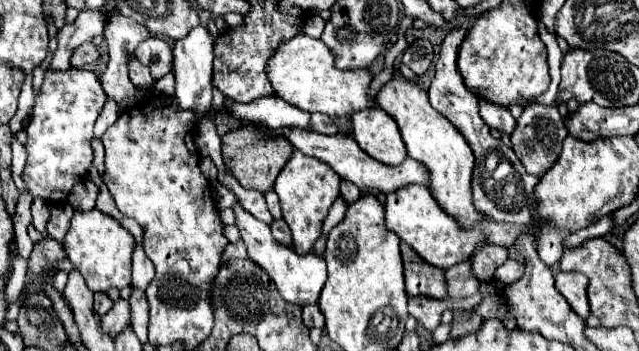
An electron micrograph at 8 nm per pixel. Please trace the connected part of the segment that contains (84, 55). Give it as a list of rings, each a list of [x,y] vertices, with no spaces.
[[[83,43],[83,47],[77,47],[77,51],[73,51],[73,59],[71,59],[71,67],[81,69],[87,63],[93,63],[99,59],[99,51],[93,43]]]

